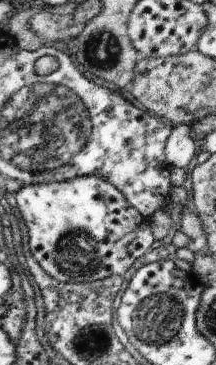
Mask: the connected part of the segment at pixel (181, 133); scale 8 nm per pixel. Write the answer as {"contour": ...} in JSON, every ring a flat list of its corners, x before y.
{"contour":[[188,125,174,126,166,139,164,152,167,163,172,167,187,169,189,161,193,159,197,147,191,138,191,127]]}

